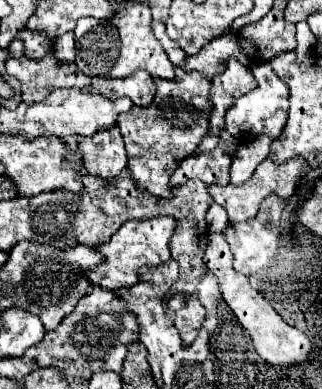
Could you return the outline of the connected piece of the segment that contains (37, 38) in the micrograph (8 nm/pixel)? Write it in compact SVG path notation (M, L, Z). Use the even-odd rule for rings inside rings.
M22 28L16 34L16 40L20 40L24 44L24 56L30 60L42 60L48 52L54 50L52 40L46 38L46 34L34 34L28 28Z

